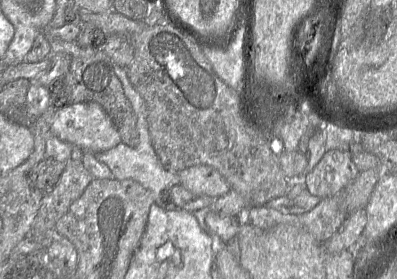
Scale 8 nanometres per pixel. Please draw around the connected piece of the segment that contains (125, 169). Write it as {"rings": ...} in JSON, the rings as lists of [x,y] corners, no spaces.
{"rings":[[[114,64],[114,71],[122,83],[123,90],[126,97],[129,99],[132,108],[137,117],[137,130],[139,134],[139,144],[136,147],[130,147],[124,144],[123,142],[119,143],[114,148],[111,148],[107,151],[96,153],[95,156],[97,160],[106,164],[115,179],[124,180],[132,179],[139,182],[145,188],[150,190],[153,195],[154,202],[167,210],[179,209],[168,197],[168,191],[175,185],[180,184],[179,172],[172,172],[165,169],[153,148],[151,137],[149,133],[148,120],[147,120],[147,108],[145,102],[141,95],[131,84],[127,68],[123,68],[117,64]]]}

